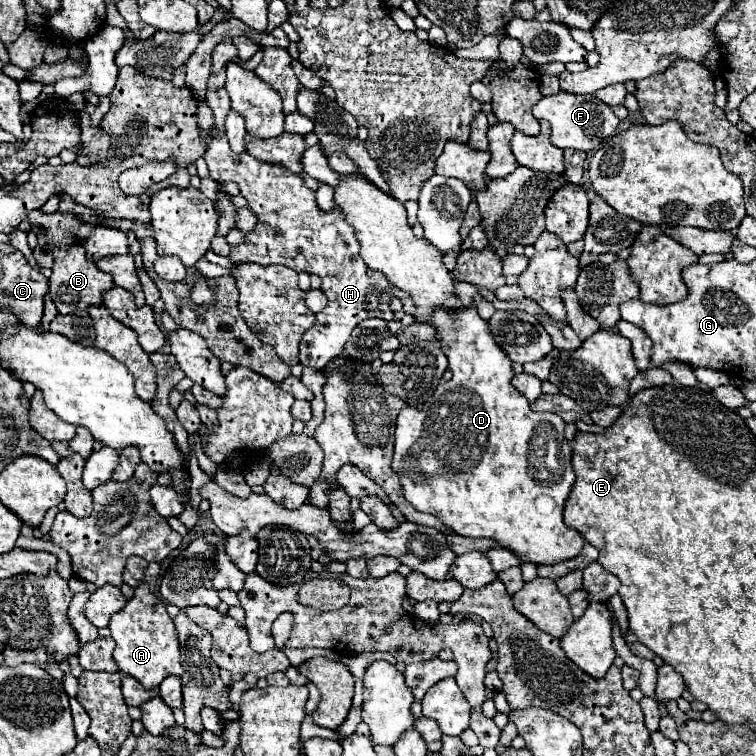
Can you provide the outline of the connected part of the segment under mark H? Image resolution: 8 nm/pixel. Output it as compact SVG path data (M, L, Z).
M211 135L211 143L203 157L209 165L209 175L219 183L235 181L251 211L259 217L257 231L247 233L247 241L235 247L229 257L235 263L251 261L259 265L285 265L297 273L315 273L323 281L321 291L327 295L329 303L315 315L315 325L301 337L299 361L303 365L323 369L333 357L339 357L351 337L351 331L361 321L369 317L383 317L387 321L393 319L393 311L389 309L393 285L383 273L365 265L359 255L359 243L353 235L353 227L349 227L337 207L323 211L315 201L315 191L309 189L299 175L259 161L249 153L233 153L225 137L217 139Z

